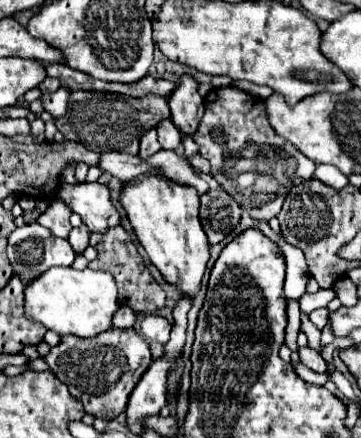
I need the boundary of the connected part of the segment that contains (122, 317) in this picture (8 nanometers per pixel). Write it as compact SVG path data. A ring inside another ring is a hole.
M123 305L113 317L113 327L117 327L117 329L131 329L135 325L135 321L137 321L137 313L133 309L129 309L127 305Z

